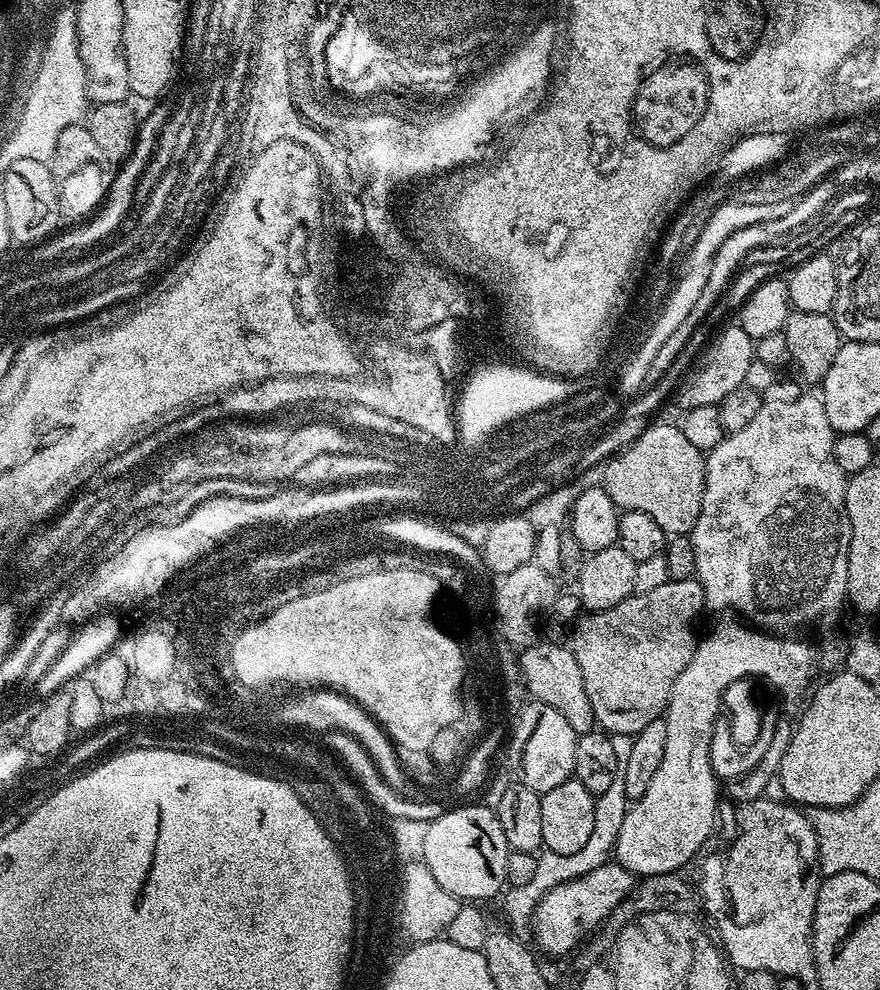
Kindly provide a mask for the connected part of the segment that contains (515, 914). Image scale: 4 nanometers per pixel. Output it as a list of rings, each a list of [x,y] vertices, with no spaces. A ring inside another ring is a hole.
[[[617,780],[613,786],[597,797],[594,808],[594,825],[586,846],[582,846],[575,854],[556,854],[554,851],[545,849],[537,855],[538,867],[534,875],[526,882],[525,886],[510,886],[502,896],[504,900],[504,914],[506,916],[509,931],[520,939],[527,939],[530,934],[530,925],[535,915],[539,900],[551,888],[580,878],[596,870],[596,868],[609,863],[618,838],[621,833],[622,821],[630,806],[627,792],[624,789],[623,781]]]

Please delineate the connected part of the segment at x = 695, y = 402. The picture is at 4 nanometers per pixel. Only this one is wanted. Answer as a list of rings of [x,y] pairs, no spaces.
[[[732,322],[729,328],[722,329],[713,340],[711,337],[701,348],[700,355],[693,360],[692,367],[676,389],[674,400],[677,400],[684,410],[694,406],[719,406],[726,394],[744,387],[746,370],[755,359],[756,346],[750,334],[746,334],[746,330],[742,330],[739,323]]]

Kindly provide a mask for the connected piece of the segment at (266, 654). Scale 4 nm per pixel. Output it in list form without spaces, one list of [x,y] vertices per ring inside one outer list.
[[[403,567],[398,572],[365,576],[281,608],[272,619],[240,636],[235,649],[237,669],[250,684],[277,677],[319,681],[322,689],[349,696],[355,704],[361,704],[384,727],[397,749],[405,753],[431,749],[436,736],[444,731],[442,725],[457,713],[455,688],[460,680],[460,655],[437,631],[438,626],[429,623],[429,605],[437,586],[421,573],[421,567]]]

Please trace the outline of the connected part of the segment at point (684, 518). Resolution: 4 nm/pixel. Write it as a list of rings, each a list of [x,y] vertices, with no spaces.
[[[648,424],[638,439],[620,449],[602,469],[602,487],[617,509],[650,514],[669,537],[688,536],[694,530],[698,514],[702,514],[706,456],[686,438],[683,427]]]

